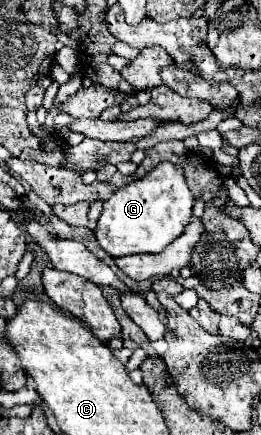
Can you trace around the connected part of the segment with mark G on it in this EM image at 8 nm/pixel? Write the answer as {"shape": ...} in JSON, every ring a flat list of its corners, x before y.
{"shape":[[160,162,144,178,134,180,116,190,106,202,94,230,98,244,110,256,128,256,144,252,160,252,174,242,192,218,194,196,186,184,182,166]]}

